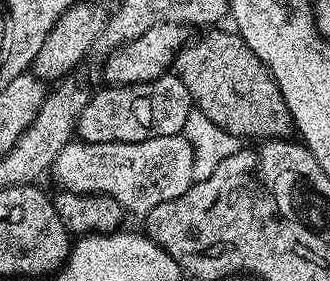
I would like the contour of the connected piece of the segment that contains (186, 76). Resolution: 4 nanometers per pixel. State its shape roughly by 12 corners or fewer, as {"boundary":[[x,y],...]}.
{"boundary":[[209,29],[172,70],[242,140],[288,140],[279,85],[247,41]]}

